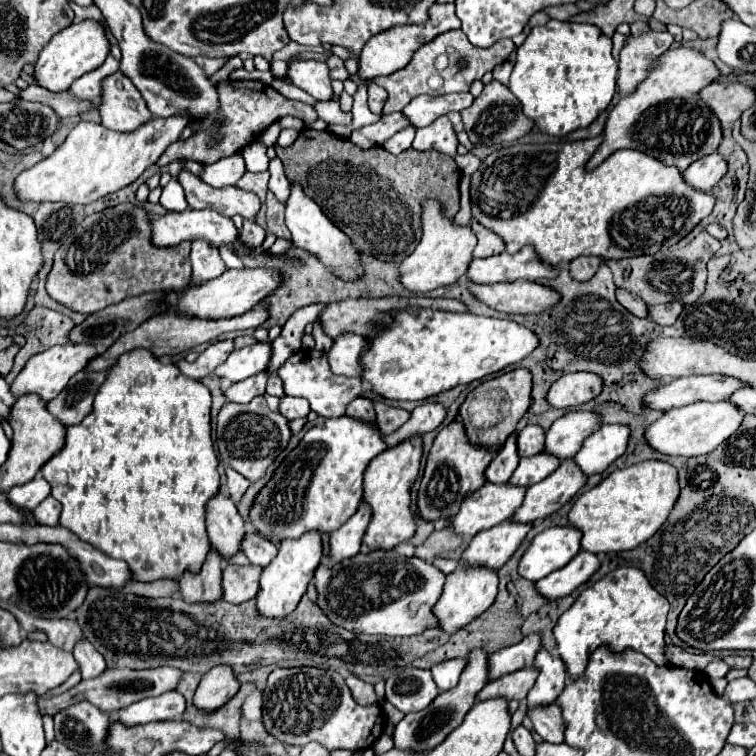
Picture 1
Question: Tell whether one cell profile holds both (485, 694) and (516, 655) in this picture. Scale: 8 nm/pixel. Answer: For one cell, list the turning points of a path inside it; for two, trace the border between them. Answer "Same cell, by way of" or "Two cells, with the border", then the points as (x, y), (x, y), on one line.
Two cells, with the border (488, 681), (498, 680), (499, 678), (506, 676), (507, 674), (512, 674), (513, 672), (517, 672), (517, 670), (523, 670), (524, 667), (532, 667)

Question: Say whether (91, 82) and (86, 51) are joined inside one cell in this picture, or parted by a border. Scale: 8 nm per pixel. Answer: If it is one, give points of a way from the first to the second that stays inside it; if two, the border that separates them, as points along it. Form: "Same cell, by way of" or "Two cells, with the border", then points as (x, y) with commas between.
Two cells, with the border (68, 91), (83, 74), (87, 74), (87, 72), (102, 66), (103, 62), (110, 55)

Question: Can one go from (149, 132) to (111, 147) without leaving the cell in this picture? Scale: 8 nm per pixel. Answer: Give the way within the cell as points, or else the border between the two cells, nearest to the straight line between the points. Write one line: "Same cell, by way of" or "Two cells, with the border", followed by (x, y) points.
Same cell, by way of (124, 145)

